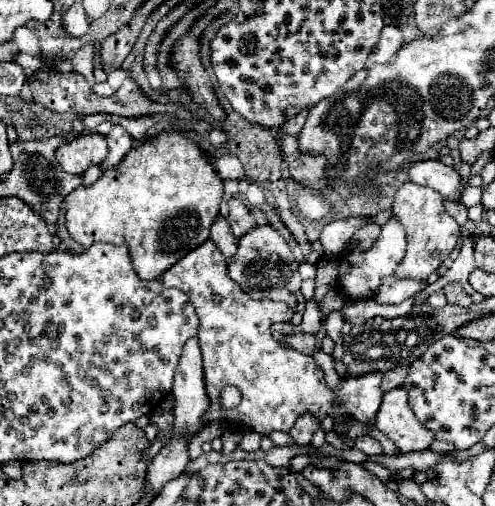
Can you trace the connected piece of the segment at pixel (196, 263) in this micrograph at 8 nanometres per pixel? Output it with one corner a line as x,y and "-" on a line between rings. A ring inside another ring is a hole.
212,241
202,243
200,247
190,251
190,255
186,255
186,259
180,259
178,263
174,263
174,267
170,267
170,271
166,271
166,275
162,275
162,283
166,283
166,287
176,287
176,289
188,293
190,301
196,307
196,313
200,317
198,341
200,341
202,357
204,357
206,391
212,401
210,409
206,413
206,423
226,421
230,425
250,427
262,435
270,435
272,431
290,431
290,427
296,423
296,419
304,413
312,413
318,419
322,419
326,415
332,419
336,419
338,415
344,415
344,417
354,417
356,421
372,421
376,417
378,407
382,403
382,395
384,395
384,391
380,389
380,381
382,381
384,373
376,371
376,373
360,375
360,377
344,377
336,389
330,389
324,381
324,371
316,365
314,357
298,353
286,341
276,341
270,333
270,327
274,323
284,323
284,321
292,319
294,313
290,311
290,307
286,307
286,303
270,301
270,299
262,299
262,301
250,299
250,295
246,295
226,275
224,257
218,251
218,247
214,247
-
226,385
234,385
242,391
242,403
234,409
220,407
220,391
-
336,395
344,399
344,403
338,407
332,405

